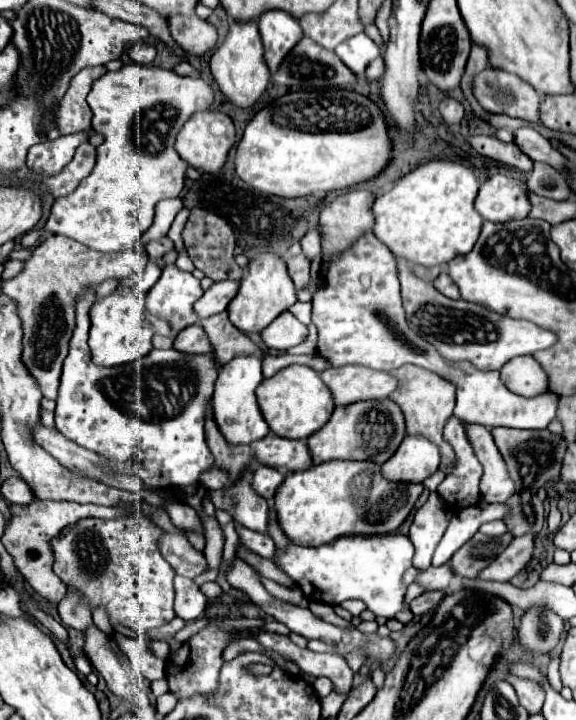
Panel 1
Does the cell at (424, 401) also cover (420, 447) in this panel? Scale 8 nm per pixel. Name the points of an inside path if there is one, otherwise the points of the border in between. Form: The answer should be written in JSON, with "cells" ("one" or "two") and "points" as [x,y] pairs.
{"cells":"two","points":[[406,435],[423,436],[424,438],[426,438],[426,440],[432,442],[432,444],[435,444],[439,448],[441,456],[439,468]]}

